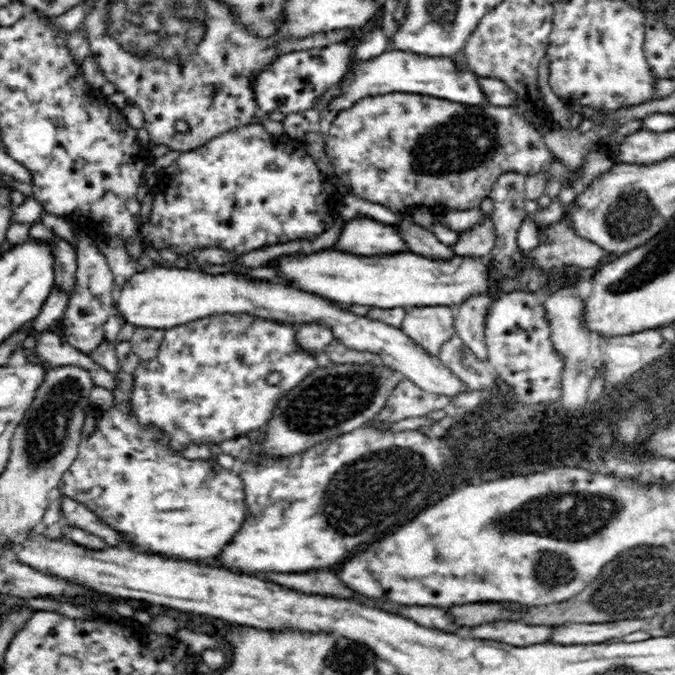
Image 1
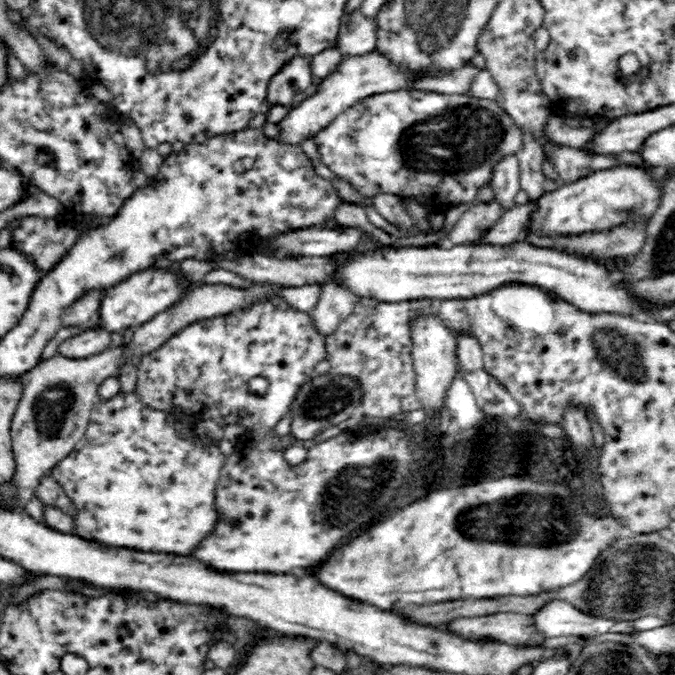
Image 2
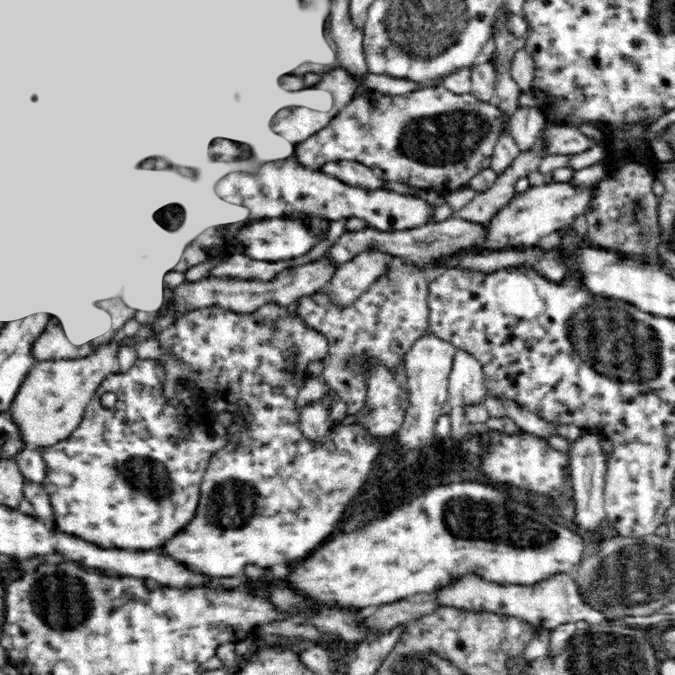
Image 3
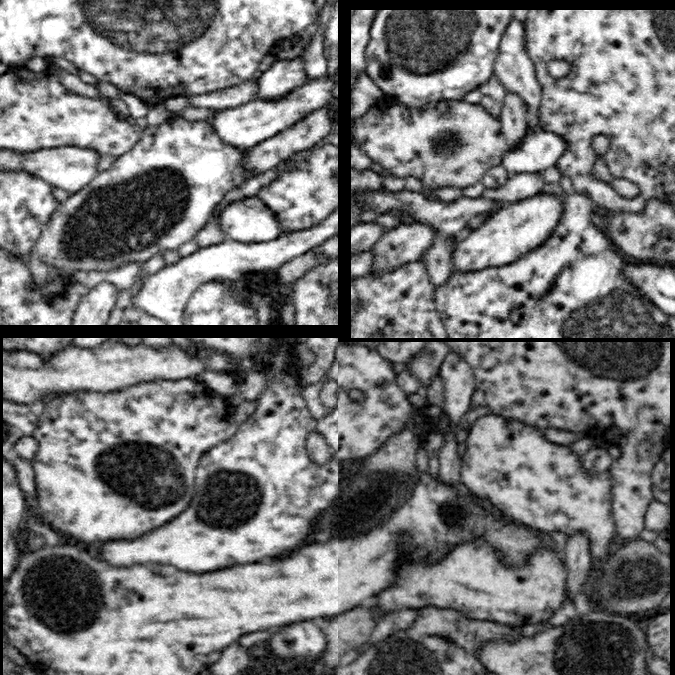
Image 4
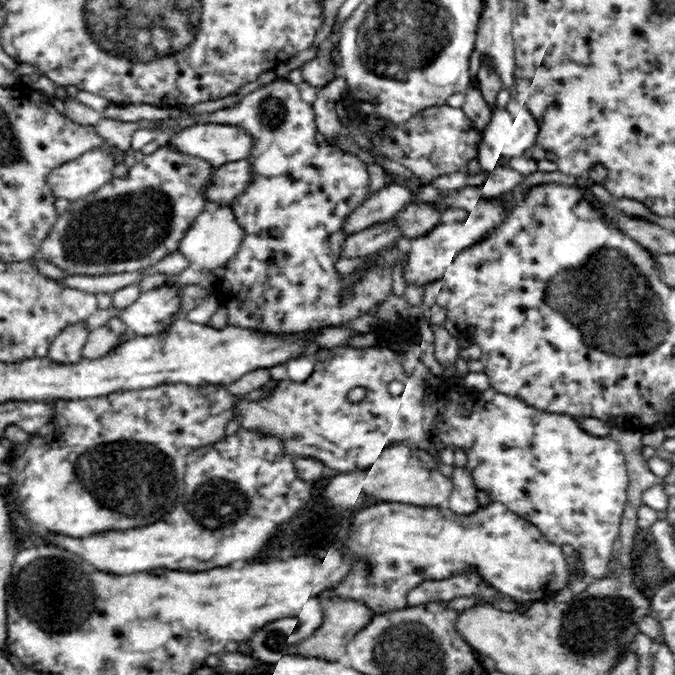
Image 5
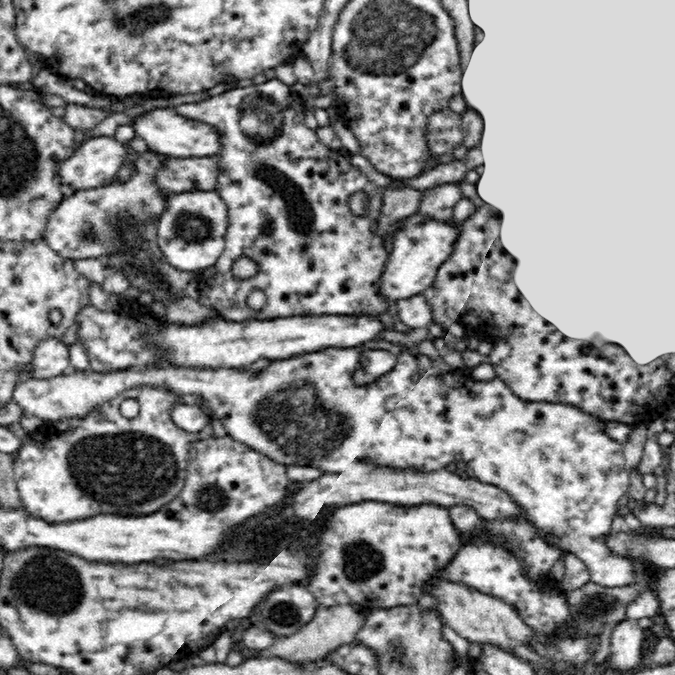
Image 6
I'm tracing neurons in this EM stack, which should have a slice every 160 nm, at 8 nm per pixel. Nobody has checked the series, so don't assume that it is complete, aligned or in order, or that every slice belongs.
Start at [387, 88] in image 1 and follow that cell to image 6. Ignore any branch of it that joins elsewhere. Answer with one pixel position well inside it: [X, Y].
[168, 134]

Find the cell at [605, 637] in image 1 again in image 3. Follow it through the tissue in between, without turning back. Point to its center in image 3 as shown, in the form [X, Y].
[557, 600]

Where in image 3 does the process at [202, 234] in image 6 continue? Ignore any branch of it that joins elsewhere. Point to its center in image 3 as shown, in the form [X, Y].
[267, 239]

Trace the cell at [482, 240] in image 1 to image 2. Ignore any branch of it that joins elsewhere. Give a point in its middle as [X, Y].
[480, 219]

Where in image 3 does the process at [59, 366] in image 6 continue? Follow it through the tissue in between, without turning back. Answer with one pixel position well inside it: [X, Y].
[113, 306]

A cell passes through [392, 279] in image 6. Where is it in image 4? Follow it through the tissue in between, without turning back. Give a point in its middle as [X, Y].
[512, 232]

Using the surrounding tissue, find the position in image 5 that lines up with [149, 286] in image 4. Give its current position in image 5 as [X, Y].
[145, 308]

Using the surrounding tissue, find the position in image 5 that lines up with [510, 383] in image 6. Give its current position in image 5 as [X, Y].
[508, 382]

